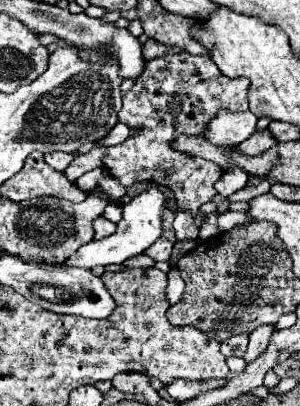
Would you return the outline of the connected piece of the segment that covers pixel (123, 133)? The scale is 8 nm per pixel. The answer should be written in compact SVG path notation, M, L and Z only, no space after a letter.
M117 123L109 133L107 133L107 137L103 137L101 141L97 141L97 145L99 147L111 147L111 145L119 145L119 143L123 143L127 139L127 135L132 135L135 133L135 130L129 129L127 125L123 125L123 123Z

